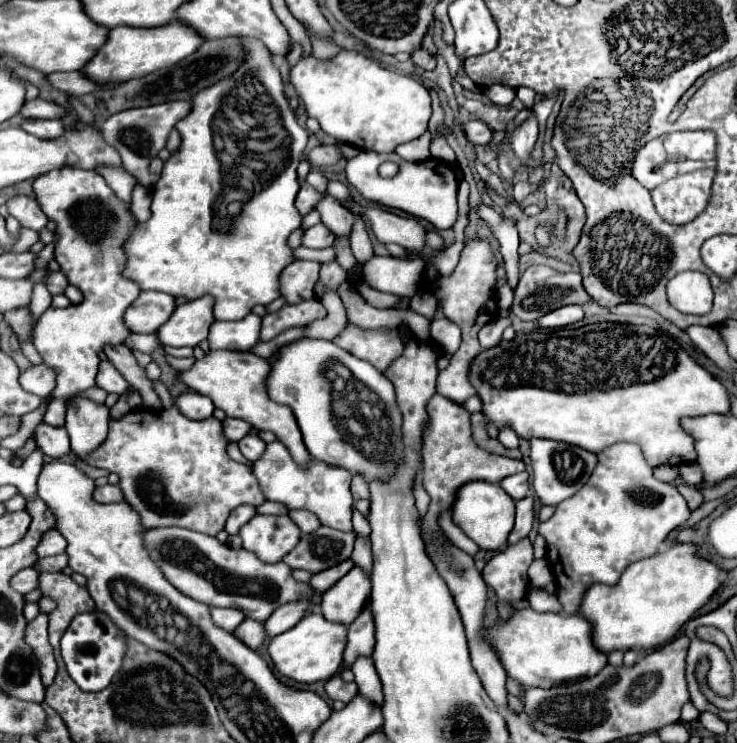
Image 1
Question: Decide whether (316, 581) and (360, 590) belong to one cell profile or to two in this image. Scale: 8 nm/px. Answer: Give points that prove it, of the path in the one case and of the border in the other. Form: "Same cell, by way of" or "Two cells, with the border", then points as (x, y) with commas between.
Two cells, with the border (321, 594), (325, 593), (330, 587), (333, 587), (355, 566)

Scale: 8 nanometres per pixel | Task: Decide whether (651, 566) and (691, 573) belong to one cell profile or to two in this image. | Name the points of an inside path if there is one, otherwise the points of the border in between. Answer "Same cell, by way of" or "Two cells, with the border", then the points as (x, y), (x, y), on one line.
Same cell, by way of (665, 572)

